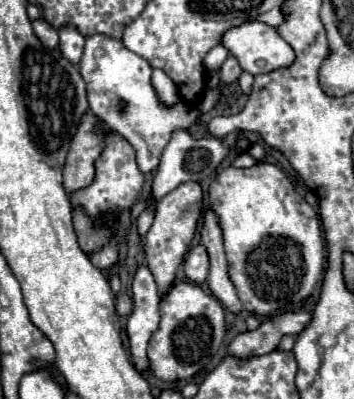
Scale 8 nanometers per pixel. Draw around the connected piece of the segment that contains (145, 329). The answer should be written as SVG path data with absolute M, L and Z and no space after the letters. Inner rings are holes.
M141 267L133 279L133 313L127 321L131 355L137 371L149 369L147 343L159 325L157 285L147 267Z

